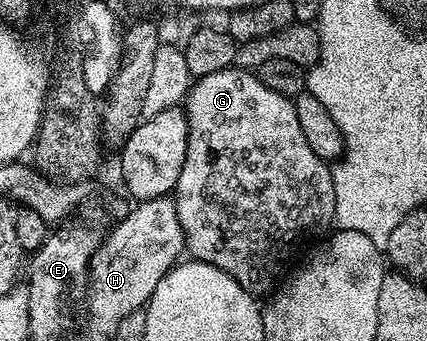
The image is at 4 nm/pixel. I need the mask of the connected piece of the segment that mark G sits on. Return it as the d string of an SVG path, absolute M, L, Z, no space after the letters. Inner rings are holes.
M231 65L216 73L197 76L184 100L184 110L188 121L188 153L184 161L184 169L180 169L180 177L178 184L174 186L172 198L175 203L175 217L179 219L186 238L186 251L194 254L191 256L197 262L216 265L216 269L224 269L224 273L228 273L228 277L232 277L232 281L236 281L236 285L243 287L248 294L262 297L266 290L269 292L275 286L274 278L281 273L282 262L305 239L312 238L317 231L326 233L331 230L336 213L334 173L331 164L327 160L316 157L316 153L312 153L308 140L300 130L300 121L296 117L293 98L276 93L276 89L268 89L268 85L264 85L264 81L258 78L253 70Z

